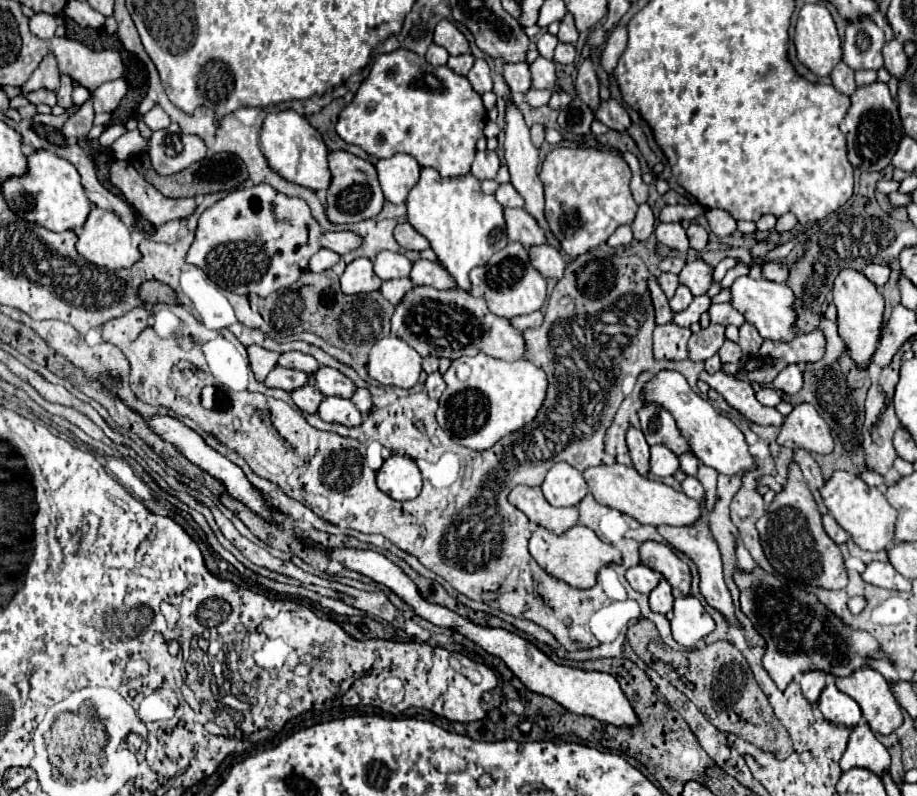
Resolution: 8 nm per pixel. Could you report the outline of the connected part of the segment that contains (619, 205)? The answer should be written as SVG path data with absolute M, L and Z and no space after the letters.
M557 147L547 153L539 177L545 187L545 215L549 227L563 251L571 257L599 247L617 227L631 225L635 219L637 203L629 189L631 171L621 157L597 149Z

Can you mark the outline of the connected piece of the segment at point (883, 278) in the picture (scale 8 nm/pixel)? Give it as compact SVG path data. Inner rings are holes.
M869 263L861 273L869 279L869 281L873 281L879 289L887 283L887 279L889 279L889 267L887 265L877 265L877 263Z

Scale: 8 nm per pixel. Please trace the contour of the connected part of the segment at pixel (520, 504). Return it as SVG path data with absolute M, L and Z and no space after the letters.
M517 485L511 489L509 503L521 509L533 525L543 525L553 533L563 533L577 525L577 507L553 507L545 501L539 487Z

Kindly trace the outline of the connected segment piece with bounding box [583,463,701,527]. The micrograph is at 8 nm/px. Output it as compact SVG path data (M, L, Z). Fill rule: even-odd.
M621 463L599 465L599 467L589 467L583 475L589 485L589 491L601 505L613 507L613 509L637 519L643 525L655 525L655 527L659 527L659 525L691 525L701 515L697 501L689 499L685 493L679 493L661 481L641 477L635 471L635 467L627 467Z

